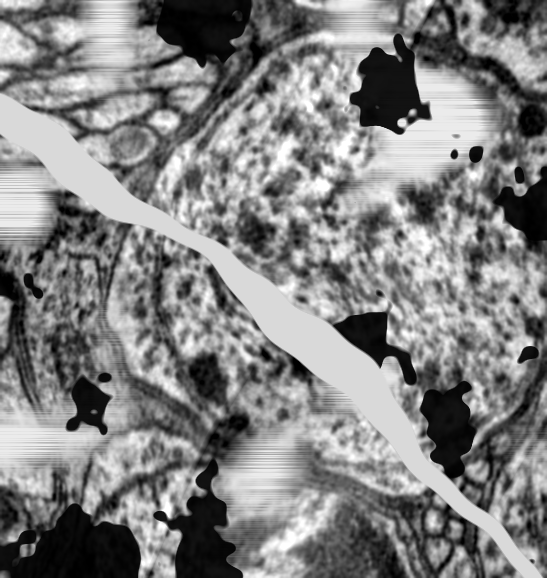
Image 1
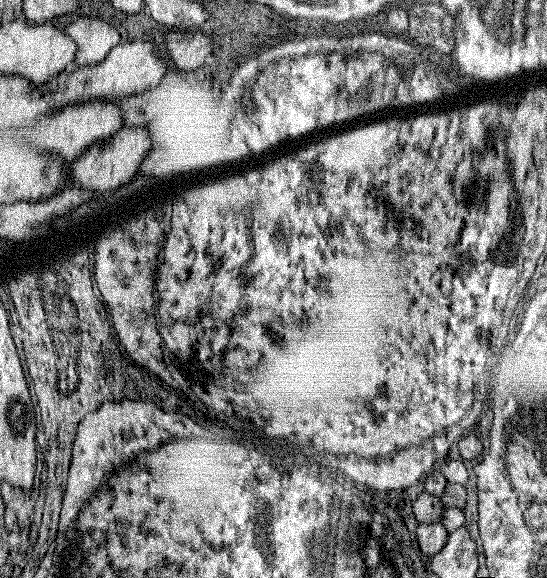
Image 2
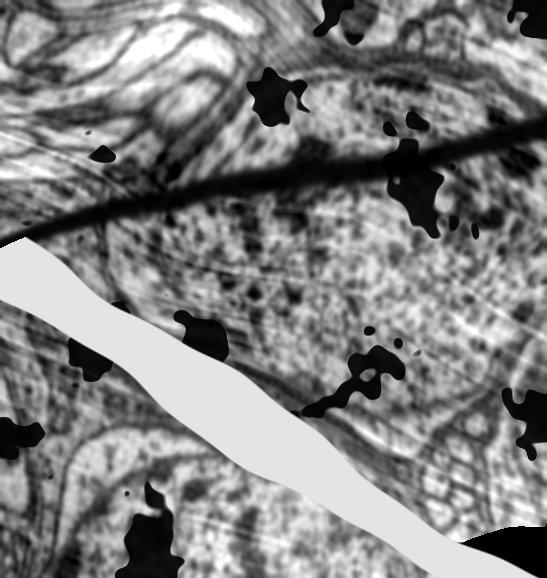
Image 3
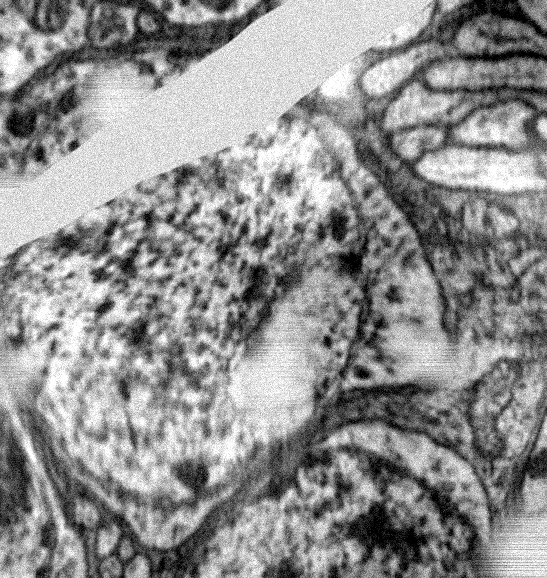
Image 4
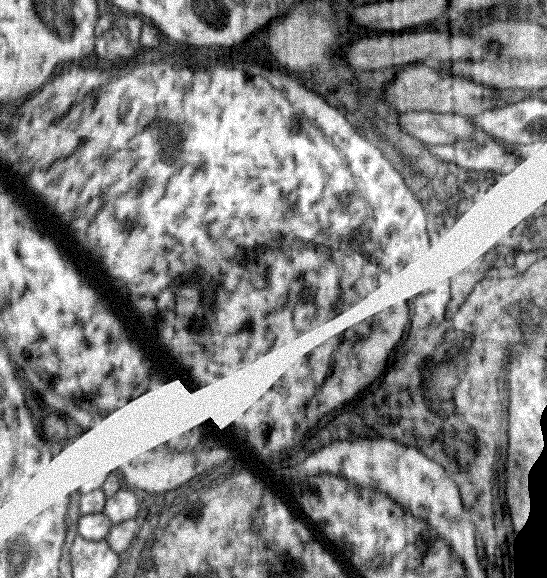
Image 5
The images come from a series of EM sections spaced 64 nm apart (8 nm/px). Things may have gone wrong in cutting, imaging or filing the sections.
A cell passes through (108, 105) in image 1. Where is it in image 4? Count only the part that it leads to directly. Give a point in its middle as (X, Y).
(507, 125)

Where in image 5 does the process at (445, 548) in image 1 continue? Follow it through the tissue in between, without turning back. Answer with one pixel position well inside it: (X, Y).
(120, 534)

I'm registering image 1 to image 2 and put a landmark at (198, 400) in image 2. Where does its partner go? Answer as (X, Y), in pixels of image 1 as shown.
(207, 414)

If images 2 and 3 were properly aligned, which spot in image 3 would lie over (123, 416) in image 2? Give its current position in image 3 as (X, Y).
(125, 441)

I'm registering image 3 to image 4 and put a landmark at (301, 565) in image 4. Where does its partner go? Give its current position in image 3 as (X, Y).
(239, 559)

